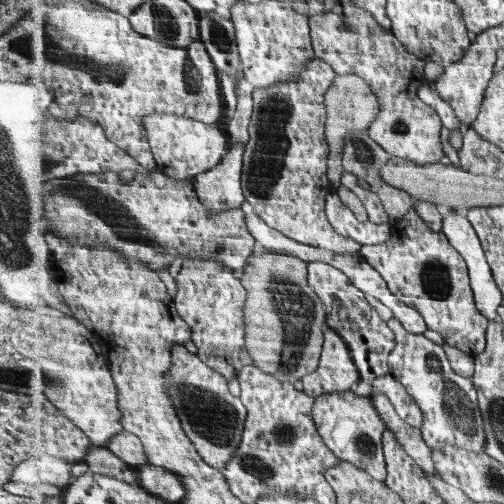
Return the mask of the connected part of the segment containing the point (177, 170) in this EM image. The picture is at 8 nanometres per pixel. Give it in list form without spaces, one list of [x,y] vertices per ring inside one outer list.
[[[147,114],[143,118],[145,136],[152,146],[158,168],[163,174],[179,180],[195,179],[221,164],[231,146],[231,140],[224,124],[209,125],[195,118],[178,114]]]

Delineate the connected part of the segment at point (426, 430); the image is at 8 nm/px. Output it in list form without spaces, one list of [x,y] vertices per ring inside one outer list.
[[[395,317],[387,324],[393,329],[397,341],[397,346],[389,354],[390,372],[407,387],[423,410],[425,420],[421,432],[426,444],[433,451],[434,448],[442,450],[447,446],[458,446],[473,453],[485,453],[485,420],[473,379],[457,374],[448,359],[444,344],[436,344],[423,334],[413,334]]]

